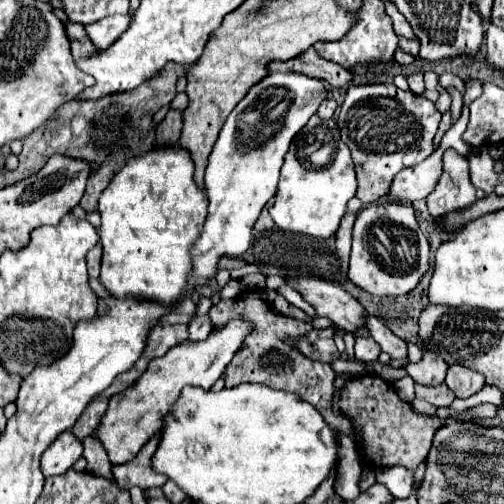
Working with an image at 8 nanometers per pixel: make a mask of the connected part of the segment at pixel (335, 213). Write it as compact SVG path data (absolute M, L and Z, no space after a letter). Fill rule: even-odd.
M314 115L308 125L292 139L290 151L284 157L276 203L270 209L274 223L290 233L304 233L316 239L328 239L338 231L340 219L346 213L346 205L355 193L356 173L350 149L338 139L338 129L332 121L322 121L318 115ZM326 139L332 145L330 165L312 167L310 155Z

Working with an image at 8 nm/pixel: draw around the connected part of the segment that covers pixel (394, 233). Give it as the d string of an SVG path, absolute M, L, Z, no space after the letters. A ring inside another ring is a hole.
M378 203L362 209L356 217L352 231L348 279L366 293L376 297L386 297L386 295L394 297L410 293L430 269L428 239L412 239L412 231L418 231L418 223L414 217L414 207L410 205ZM376 245L382 245L388 251L388 259L382 259L378 251L368 251L368 247Z

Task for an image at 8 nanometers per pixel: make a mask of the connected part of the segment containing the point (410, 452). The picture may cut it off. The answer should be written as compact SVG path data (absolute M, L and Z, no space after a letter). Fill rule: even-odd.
M362 375L362 377L348 379L344 383L344 387L340 389L338 405L340 405L340 409L344 409L346 417L350 417L350 421L354 423L356 433L360 433L360 437L364 441L364 453L374 467L404 465L412 473L416 471L418 463L426 459L434 433L440 427L444 427L448 419L478 421L478 419L496 417L496 413L498 413L496 405L486 403L486 405L476 405L472 409L466 409L462 413L452 413L446 419L440 419L438 415L424 415L424 413L418 413L412 407L412 403L400 399L400 395L396 393L396 389L390 383L386 383L374 375Z

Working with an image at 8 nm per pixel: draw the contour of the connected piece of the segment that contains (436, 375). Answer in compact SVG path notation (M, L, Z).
M422 347L422 359L418 363L408 363L406 373L422 385L438 385L444 381L448 371L448 363L434 351Z

